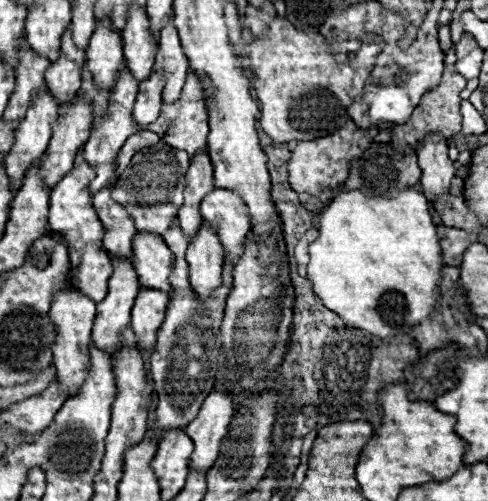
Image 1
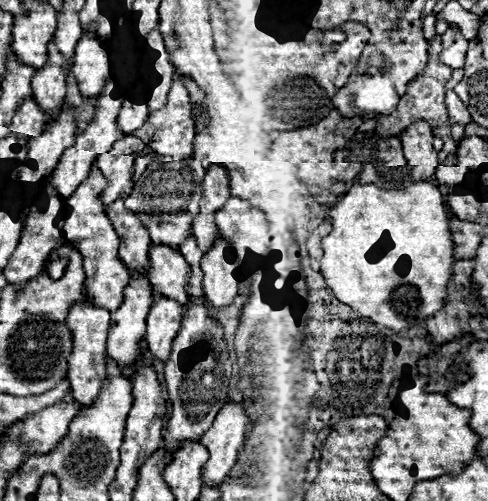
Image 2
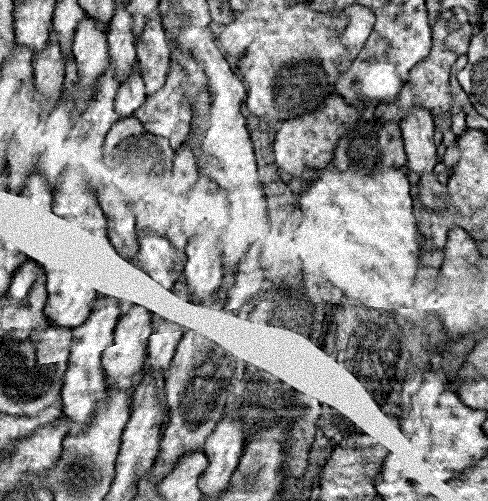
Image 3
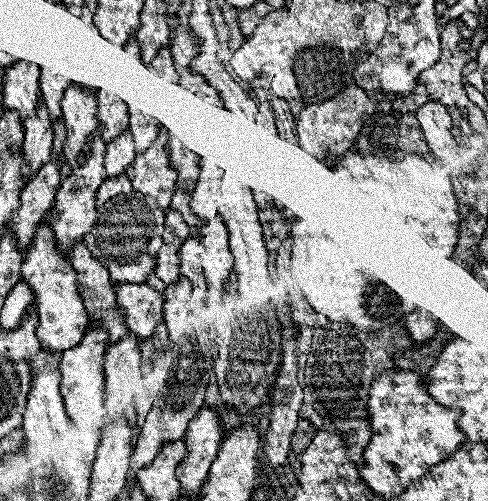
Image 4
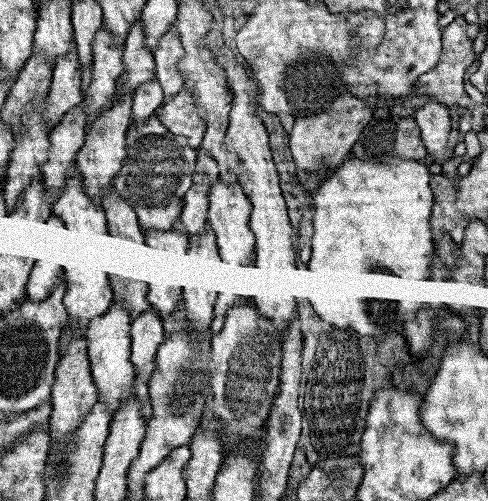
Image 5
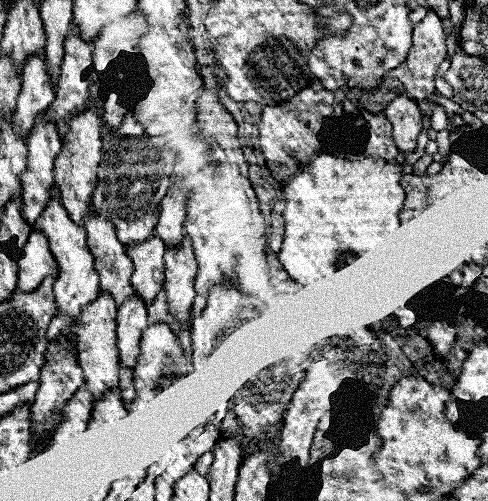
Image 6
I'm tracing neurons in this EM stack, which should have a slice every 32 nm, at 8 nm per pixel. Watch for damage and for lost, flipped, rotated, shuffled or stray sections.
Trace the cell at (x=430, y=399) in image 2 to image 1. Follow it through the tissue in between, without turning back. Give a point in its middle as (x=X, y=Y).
(x=416, y=439)

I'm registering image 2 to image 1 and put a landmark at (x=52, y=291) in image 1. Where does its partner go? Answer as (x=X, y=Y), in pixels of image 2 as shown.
(x=67, y=300)

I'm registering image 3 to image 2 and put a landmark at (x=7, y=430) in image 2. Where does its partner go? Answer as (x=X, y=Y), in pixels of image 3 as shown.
(x=0, y=447)

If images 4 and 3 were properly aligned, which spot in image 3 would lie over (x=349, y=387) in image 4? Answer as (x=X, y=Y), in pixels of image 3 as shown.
(x=383, y=379)

